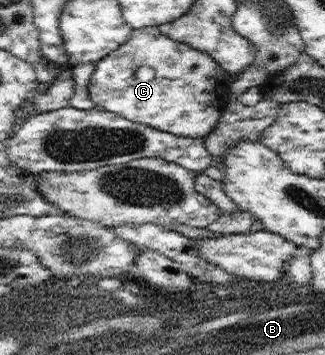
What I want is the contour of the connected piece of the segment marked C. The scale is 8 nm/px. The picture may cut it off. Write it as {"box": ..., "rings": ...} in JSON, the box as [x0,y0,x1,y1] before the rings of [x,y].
{"box":[88,27,231,138],"rings":[[[159,27],[133,29],[129,40],[119,49],[98,60],[88,91],[97,108],[124,116],[131,122],[146,124],[175,136],[204,138],[219,122],[230,98],[231,75],[203,52],[165,36]]]}

